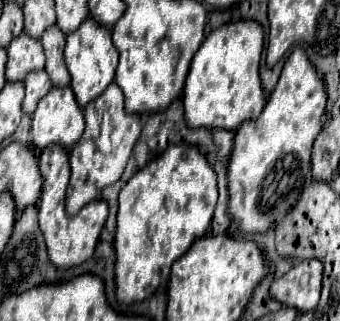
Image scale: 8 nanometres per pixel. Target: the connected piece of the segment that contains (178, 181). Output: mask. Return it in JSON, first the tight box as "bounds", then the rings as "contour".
{"bounds":[116,144,218,302],"contour":[[[186,144],[170,146],[164,154],[154,157],[142,170],[138,170],[126,186],[120,190],[120,206],[118,206],[118,224],[116,224],[116,296],[120,302],[138,302],[148,298],[162,282],[166,274],[170,274],[170,266],[176,258],[188,252],[196,238],[202,238],[210,226],[214,206],[218,200],[216,174],[206,160],[206,156]]]}

